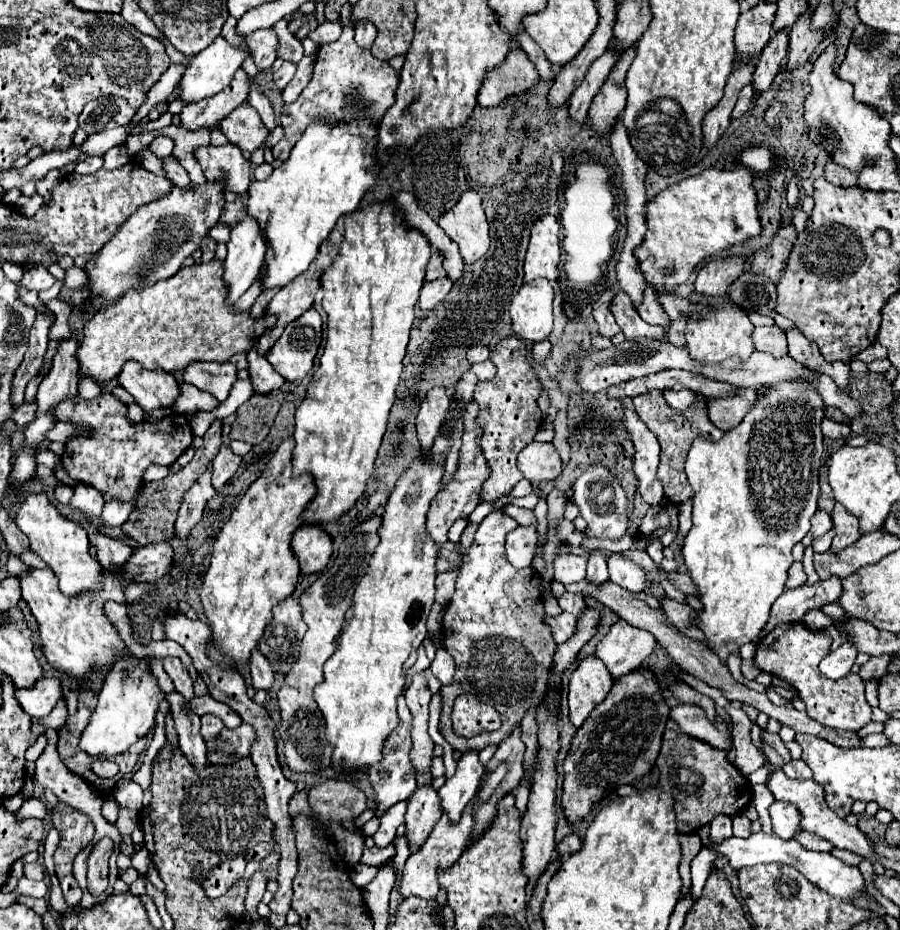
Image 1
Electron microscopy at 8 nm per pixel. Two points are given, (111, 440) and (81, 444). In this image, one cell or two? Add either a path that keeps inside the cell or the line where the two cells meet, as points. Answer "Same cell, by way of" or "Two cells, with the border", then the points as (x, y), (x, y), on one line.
Same cell, by way of (96, 444)

